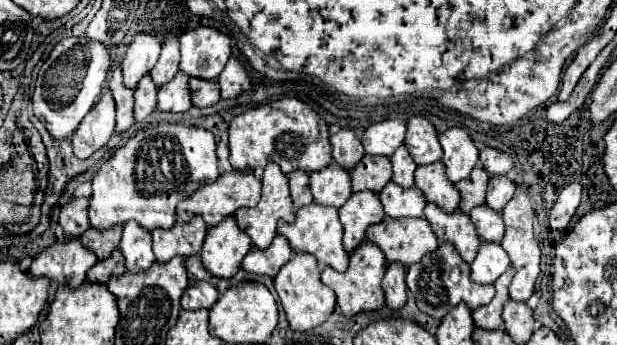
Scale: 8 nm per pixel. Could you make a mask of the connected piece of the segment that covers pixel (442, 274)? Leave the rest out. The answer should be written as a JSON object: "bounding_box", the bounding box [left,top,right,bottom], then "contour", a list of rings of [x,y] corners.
{"bounding_box":[406,244,496,320],"contour":[[[440,244],[436,252],[428,252],[424,260],[412,264],[406,272],[406,284],[416,300],[416,306],[438,320],[460,302],[466,302],[466,306],[472,310],[484,306],[494,298],[496,292],[494,286],[482,286],[470,280],[470,264],[464,264],[464,260],[460,260],[460,254],[456,252],[456,248],[452,248],[452,244]]]}

